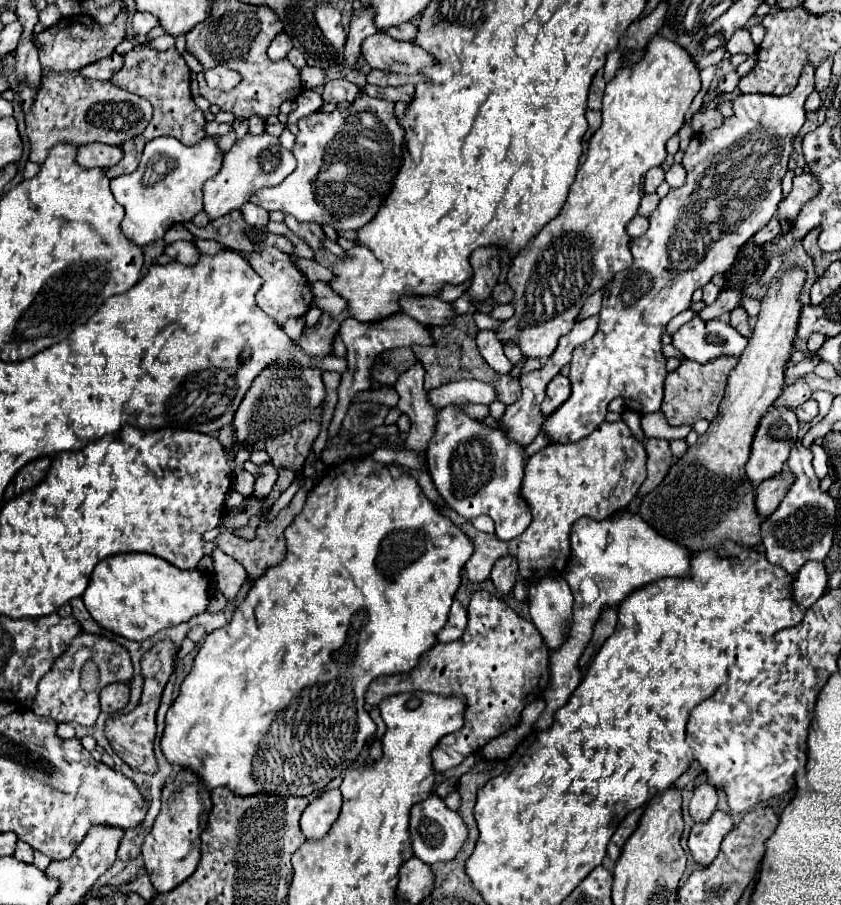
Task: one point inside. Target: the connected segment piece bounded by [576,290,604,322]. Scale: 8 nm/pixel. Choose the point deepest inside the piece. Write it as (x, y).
(592, 306)

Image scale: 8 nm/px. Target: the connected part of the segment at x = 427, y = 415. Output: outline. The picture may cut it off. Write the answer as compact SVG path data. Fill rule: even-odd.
M422 364L412 366L400 380L396 382L396 392L400 394L398 408L410 418L412 426L406 436L406 448L424 456L428 440L434 432L436 410L428 402L428 392L424 390L424 368Z

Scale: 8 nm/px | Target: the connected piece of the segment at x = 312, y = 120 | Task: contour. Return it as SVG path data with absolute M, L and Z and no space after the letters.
M360 92L348 108L336 108L330 114L326 112L308 114L298 120L298 128L300 132L292 148L298 160L296 170L282 184L274 188L262 188L260 192L256 192L250 198L250 202L266 208L268 212L280 210L284 214L292 214L300 222L330 224L332 228L342 228L342 230L358 230L364 224L368 224L376 214L376 208L382 204L384 196L388 194L388 188L392 186L392 180L396 176L396 166L400 166L404 130L400 130L398 118L394 116L394 102L370 98L364 92Z

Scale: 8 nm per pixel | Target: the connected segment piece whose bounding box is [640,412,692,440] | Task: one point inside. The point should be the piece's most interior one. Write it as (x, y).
(654, 424)

